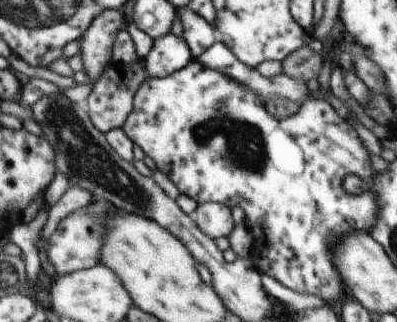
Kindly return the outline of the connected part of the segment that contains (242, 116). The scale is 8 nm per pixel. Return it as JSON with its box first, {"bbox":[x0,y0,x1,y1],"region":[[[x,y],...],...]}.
{"bbox":[122,59,378,305],"region":[[[196,59],[188,64],[183,70],[170,74],[168,77],[148,77],[148,80],[140,86],[140,90],[134,98],[134,110],[132,114],[126,118],[126,122],[122,124],[122,130],[126,132],[126,136],[134,142],[134,144],[140,146],[143,152],[150,157],[156,164],[157,169],[164,172],[176,186],[180,192],[194,200],[197,205],[206,202],[219,203],[225,206],[238,206],[244,212],[245,218],[248,218],[248,224],[252,226],[252,232],[254,238],[258,239],[258,248],[267,248],[269,250],[258,250],[256,248],[256,254],[258,256],[250,256],[250,262],[253,267],[266,276],[274,279],[280,283],[283,287],[286,287],[298,294],[316,295],[320,297],[326,305],[328,303],[334,303],[334,300],[340,298],[342,294],[342,278],[339,275],[337,268],[333,262],[333,254],[331,251],[341,242],[341,239],[347,233],[368,233],[369,229],[373,226],[374,220],[376,220],[376,214],[378,214],[378,202],[376,202],[376,194],[370,190],[370,192],[363,192],[363,194],[346,194],[342,190],[342,180],[345,176],[358,176],[361,180],[370,182],[372,176],[374,176],[374,170],[370,168],[370,156],[362,144],[362,156],[360,156],[360,140],[354,132],[354,128],[346,122],[344,126],[344,120],[336,114],[334,108],[322,100],[305,100],[304,104],[296,110],[296,114],[288,116],[286,120],[276,120],[272,118],[264,108],[264,102],[260,102],[260,98],[246,90],[246,88],[240,88],[242,84],[234,82],[232,78],[224,76],[221,72],[216,70],[210,70],[210,68],[202,68],[200,62],[196,62]]]}

